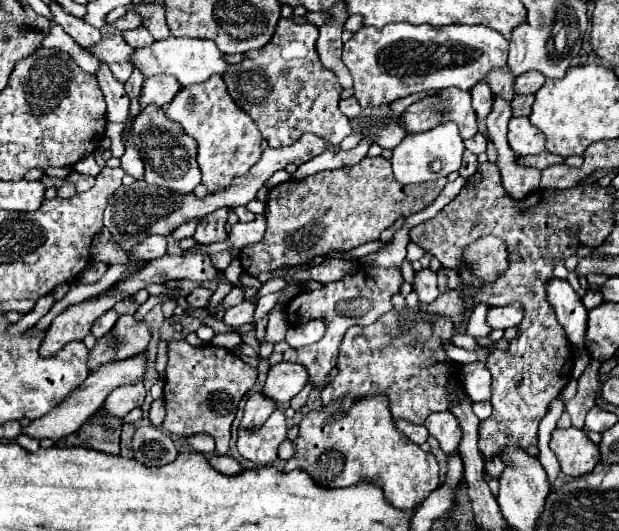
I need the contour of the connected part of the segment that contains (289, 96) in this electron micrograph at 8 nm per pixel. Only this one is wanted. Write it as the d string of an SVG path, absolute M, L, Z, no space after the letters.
M279 19L279 27L267 45L247 51L241 63L227 67L223 73L229 95L255 121L273 149L293 145L303 133L319 135L331 145L339 145L351 135L351 123L339 111L343 87L319 61L315 51L317 35L319 29L311 23L297 25L293 19Z

